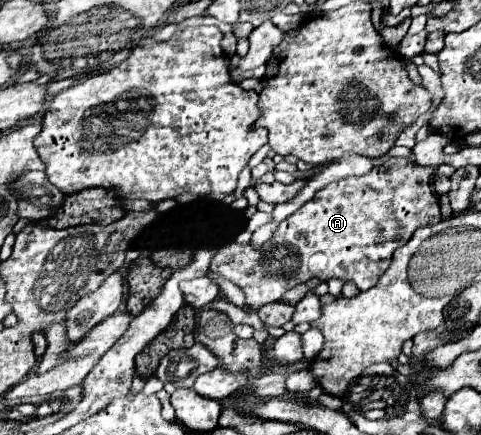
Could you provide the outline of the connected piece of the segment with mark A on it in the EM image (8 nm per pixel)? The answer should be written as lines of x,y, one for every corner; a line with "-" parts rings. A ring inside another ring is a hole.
388,159
382,167
374,167
366,175
334,181
316,191
314,199
286,217
274,231
272,239
262,245
262,249
246,247
244,243
236,241
222,245
212,257
210,271
224,275
228,281
240,287
246,295
244,305
250,311
258,311
260,307
278,301
288,289
306,283
312,277
318,277
322,281
340,277
344,281
352,281
360,291
366,291
374,287
382,273
388,269
394,249
402,247
418,227
436,225
442,219
438,197
434,191
430,191
430,179
436,171
438,167
420,167
408,159

